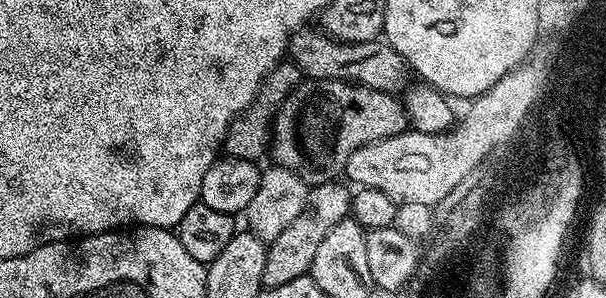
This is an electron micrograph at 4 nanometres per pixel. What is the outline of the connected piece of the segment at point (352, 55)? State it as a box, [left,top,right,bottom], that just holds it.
[289,26,409,94]

